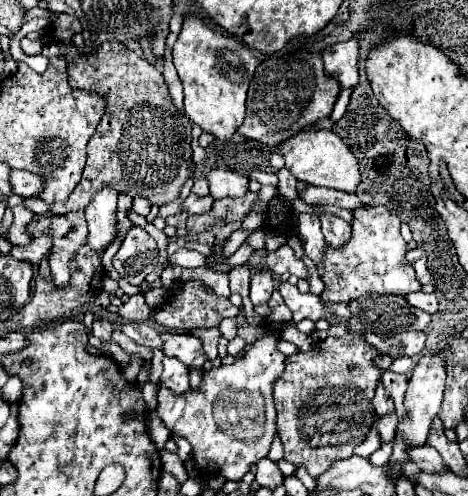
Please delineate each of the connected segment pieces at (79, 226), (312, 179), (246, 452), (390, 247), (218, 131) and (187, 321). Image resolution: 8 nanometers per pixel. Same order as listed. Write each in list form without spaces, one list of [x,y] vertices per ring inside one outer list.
[[[68,212],[62,216],[44,216],[44,226],[42,226],[42,234],[52,236],[52,248],[50,248],[50,256],[48,256],[48,264],[50,264],[50,272],[52,272],[52,282],[56,288],[66,288],[70,282],[70,268],[68,262],[72,262],[72,256],[76,256],[76,252],[86,244],[88,240],[88,224],[84,220],[84,212]]]
[[[304,130],[292,136],[288,142],[282,142],[278,146],[278,152],[284,156],[290,174],[296,180],[304,180],[306,184],[336,188],[342,192],[356,192],[360,184],[360,170],[354,154],[340,140],[340,136],[330,130]]]
[[[260,338],[254,342],[250,352],[238,358],[234,364],[218,366],[202,374],[202,382],[198,390],[186,390],[184,394],[174,394],[170,388],[160,386],[158,390],[158,416],[164,426],[182,438],[186,438],[192,446],[192,458],[200,468],[200,474],[210,476],[224,476],[226,480],[242,480],[242,476],[250,470],[252,464],[268,456],[272,438],[276,434],[276,410],[272,400],[272,384],[280,378],[284,370],[284,360],[276,350],[274,338]]]
[[[364,206],[354,210],[352,238],[338,250],[324,248],[324,262],[318,268],[326,284],[320,298],[324,302],[350,302],[366,292],[400,294],[420,292],[422,286],[414,276],[414,268],[404,258],[406,240],[400,236],[400,218],[384,206]]]
[[[186,16],[182,32],[172,48],[174,66],[184,86],[184,112],[188,118],[212,134],[216,140],[228,140],[244,122],[244,102],[250,80],[260,64],[252,50],[226,34],[210,30],[196,16]]]
[[[186,282],[182,292],[166,298],[156,312],[156,322],[170,330],[192,332],[194,328],[212,328],[222,322],[222,318],[236,316],[240,308],[230,304],[228,298],[206,294],[200,282]]]

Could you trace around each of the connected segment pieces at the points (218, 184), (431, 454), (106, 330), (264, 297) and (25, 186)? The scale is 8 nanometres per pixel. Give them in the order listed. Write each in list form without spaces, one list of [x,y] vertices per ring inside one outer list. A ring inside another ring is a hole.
[[[210,170],[206,174],[206,180],[210,182],[210,194],[214,198],[224,198],[224,196],[244,196],[248,192],[248,178],[234,172],[234,170]]]
[[[424,444],[424,448],[410,448],[408,452],[412,456],[412,462],[416,462],[422,472],[446,472],[448,470],[444,468],[444,460],[440,460],[440,454],[434,448],[428,448],[428,444]]]
[[[94,320],[92,336],[96,336],[100,342],[110,342],[112,340],[112,324],[108,320]]]
[[[256,272],[250,282],[250,300],[254,306],[266,304],[274,292],[274,280],[270,272]]]
[[[12,170],[10,172],[10,184],[12,184],[14,194],[18,194],[22,198],[36,196],[46,186],[46,182],[44,182],[42,176],[36,176],[36,174],[28,172],[28,170]]]

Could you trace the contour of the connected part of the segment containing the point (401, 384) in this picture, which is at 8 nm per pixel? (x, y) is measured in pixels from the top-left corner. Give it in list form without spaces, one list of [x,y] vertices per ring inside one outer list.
[[[384,370],[382,372],[382,384],[384,384],[384,390],[388,392],[388,396],[394,400],[394,406],[396,406],[396,414],[402,416],[402,398],[404,398],[404,392],[406,392],[406,386],[408,386],[408,376],[404,374],[394,374],[390,370]]]

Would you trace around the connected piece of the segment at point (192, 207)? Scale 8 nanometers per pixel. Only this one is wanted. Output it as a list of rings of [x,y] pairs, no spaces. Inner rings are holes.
[[[190,194],[184,202],[182,202],[182,212],[188,212],[188,214],[204,214],[210,210],[214,198],[212,196],[196,196],[196,194]]]

